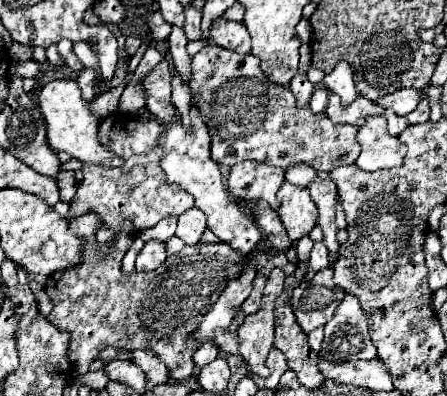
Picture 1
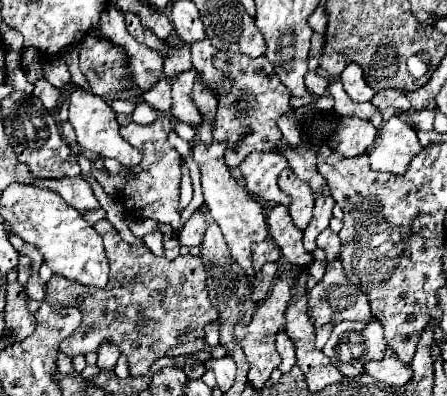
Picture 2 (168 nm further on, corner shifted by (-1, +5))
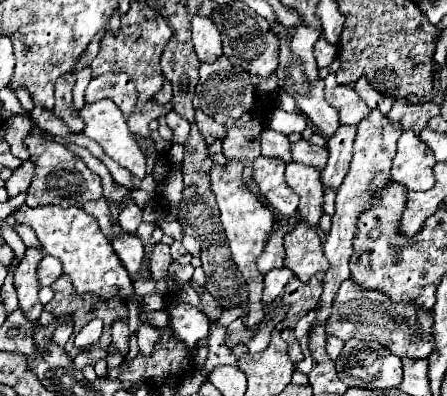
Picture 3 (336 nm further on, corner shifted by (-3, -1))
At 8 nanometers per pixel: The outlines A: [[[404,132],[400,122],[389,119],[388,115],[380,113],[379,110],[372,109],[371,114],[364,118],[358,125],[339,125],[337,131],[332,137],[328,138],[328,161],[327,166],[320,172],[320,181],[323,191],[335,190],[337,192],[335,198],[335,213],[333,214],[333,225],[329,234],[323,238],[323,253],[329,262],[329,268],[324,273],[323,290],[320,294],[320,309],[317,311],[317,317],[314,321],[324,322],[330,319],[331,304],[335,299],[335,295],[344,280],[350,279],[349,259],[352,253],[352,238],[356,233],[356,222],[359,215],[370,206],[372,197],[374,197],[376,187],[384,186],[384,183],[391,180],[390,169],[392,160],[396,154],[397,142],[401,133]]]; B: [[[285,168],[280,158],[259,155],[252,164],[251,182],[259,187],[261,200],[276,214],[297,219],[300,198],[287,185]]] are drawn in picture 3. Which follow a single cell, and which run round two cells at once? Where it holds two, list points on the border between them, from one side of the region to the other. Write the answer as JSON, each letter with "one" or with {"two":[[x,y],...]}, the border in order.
{"A":{"two":[[358,125],[352,143],[352,156],[349,168],[337,192]]},"B":"one"}

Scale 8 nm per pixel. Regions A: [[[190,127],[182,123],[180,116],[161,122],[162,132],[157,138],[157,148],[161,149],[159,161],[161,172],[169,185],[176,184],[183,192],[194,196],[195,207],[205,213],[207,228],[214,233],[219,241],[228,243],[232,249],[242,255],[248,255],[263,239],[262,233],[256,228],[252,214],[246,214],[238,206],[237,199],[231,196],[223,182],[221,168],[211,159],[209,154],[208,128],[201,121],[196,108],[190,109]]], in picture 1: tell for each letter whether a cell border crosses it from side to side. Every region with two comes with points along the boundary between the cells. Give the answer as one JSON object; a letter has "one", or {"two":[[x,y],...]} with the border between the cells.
{"A":"one"}

